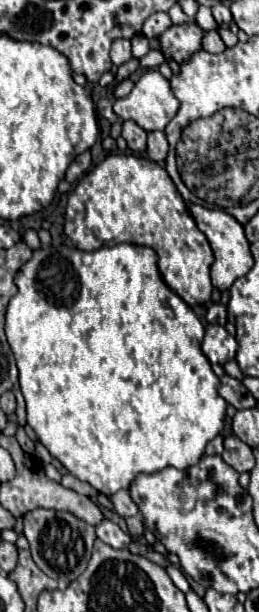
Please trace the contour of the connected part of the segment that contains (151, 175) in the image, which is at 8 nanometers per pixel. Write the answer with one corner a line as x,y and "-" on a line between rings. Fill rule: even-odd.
109,155
75,185
75,189
69,193
65,209
65,235
81,251
95,251
99,247
111,247
117,243
153,247
159,255
159,273
173,293
177,293
189,307
211,301
213,287
210,267
213,263
213,251
209,247
209,241
197,229
167,171
141,155

